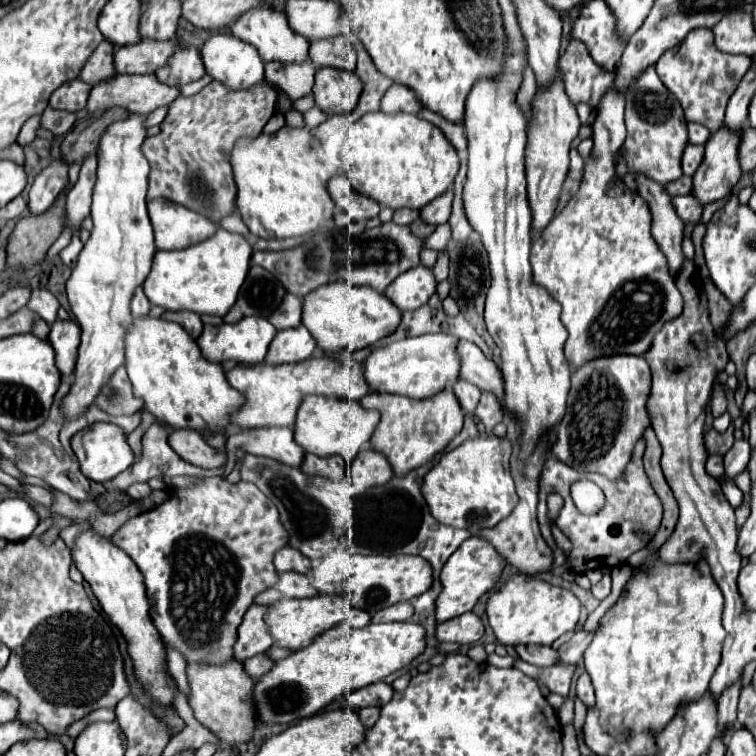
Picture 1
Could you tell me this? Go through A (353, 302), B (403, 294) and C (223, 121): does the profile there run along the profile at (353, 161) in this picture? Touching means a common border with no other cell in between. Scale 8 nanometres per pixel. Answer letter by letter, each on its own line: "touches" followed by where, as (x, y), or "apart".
A: apart
B: apart
C: apart

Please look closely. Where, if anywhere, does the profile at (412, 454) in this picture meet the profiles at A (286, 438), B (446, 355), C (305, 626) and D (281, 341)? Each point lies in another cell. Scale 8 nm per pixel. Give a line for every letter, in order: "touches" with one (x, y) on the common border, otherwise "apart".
A: apart
B: touches (409, 396)
C: apart
D: apart

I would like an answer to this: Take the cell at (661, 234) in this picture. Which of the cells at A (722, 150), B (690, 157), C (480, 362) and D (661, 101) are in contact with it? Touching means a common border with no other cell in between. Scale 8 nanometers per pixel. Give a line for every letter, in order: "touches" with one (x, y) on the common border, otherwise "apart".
A: apart
B: apart
C: apart
D: touches (650, 178)

